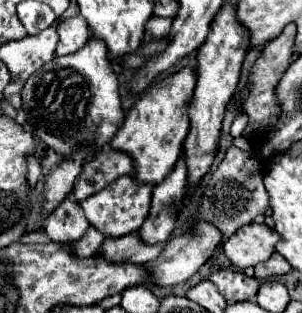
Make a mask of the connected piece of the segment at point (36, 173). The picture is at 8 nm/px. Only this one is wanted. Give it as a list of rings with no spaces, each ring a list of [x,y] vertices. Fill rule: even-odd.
[[[27,155],[27,181],[29,181],[29,185],[35,187],[41,175],[43,175],[41,157],[39,155]]]

